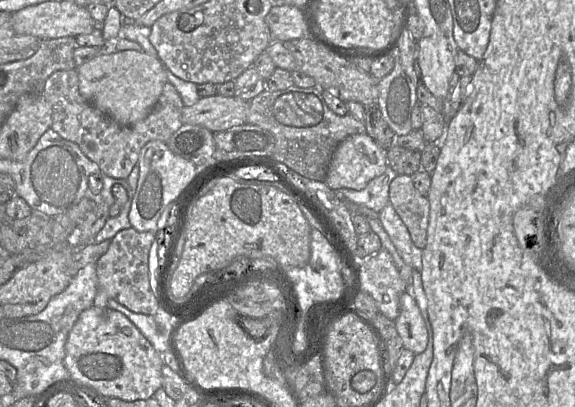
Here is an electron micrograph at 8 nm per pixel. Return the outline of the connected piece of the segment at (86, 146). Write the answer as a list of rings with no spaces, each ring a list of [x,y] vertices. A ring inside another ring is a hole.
[[[77,69],[61,70],[51,74],[42,93],[52,110],[52,126],[63,139],[79,146],[81,151],[101,169],[101,172],[118,179],[127,179],[138,163],[141,149],[150,141],[168,142],[183,125],[184,104],[176,88],[168,81],[149,115],[129,126],[115,122],[90,104],[79,91]]]

